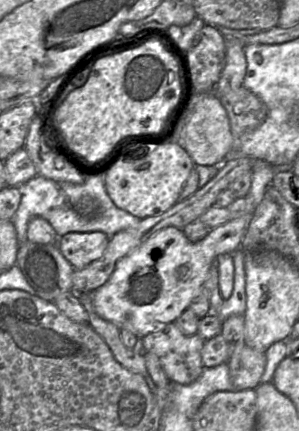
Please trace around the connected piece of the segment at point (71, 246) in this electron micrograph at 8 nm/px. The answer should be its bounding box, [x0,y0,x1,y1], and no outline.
[58,231,110,270]

